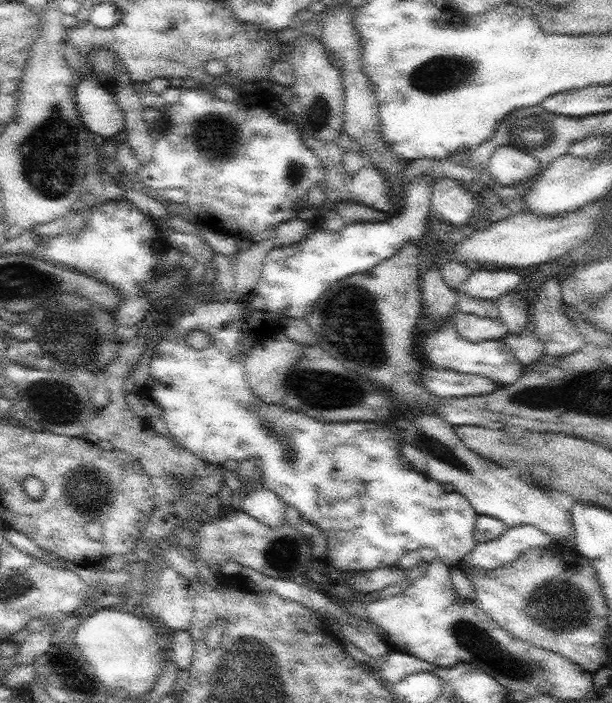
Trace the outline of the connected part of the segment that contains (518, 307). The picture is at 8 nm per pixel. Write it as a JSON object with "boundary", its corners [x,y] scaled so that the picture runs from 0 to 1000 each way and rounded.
{"boundary":[[[851,413],[827,414],[812,424],[815,452],[827,464],[828,478],[850,478],[864,459],[864,424],[858,424]]]}

